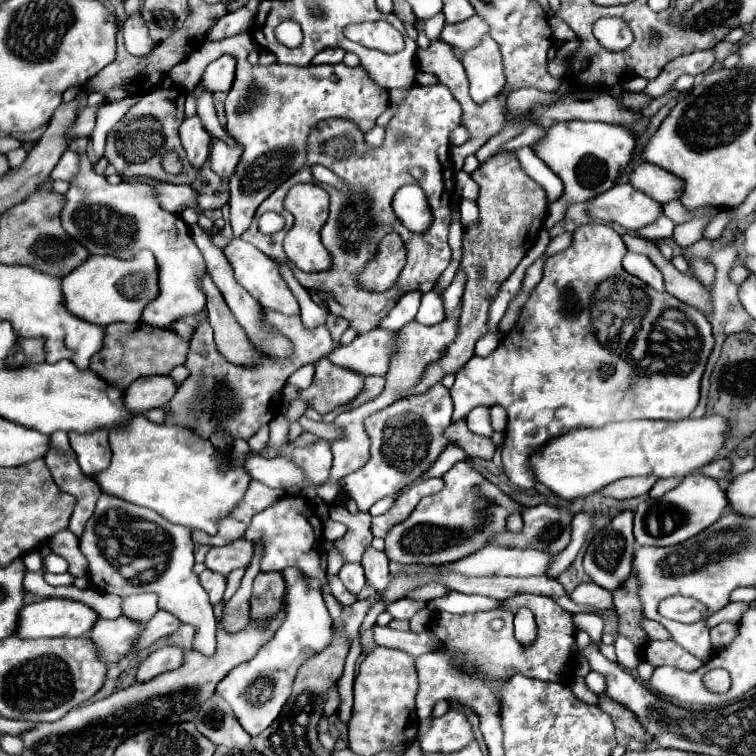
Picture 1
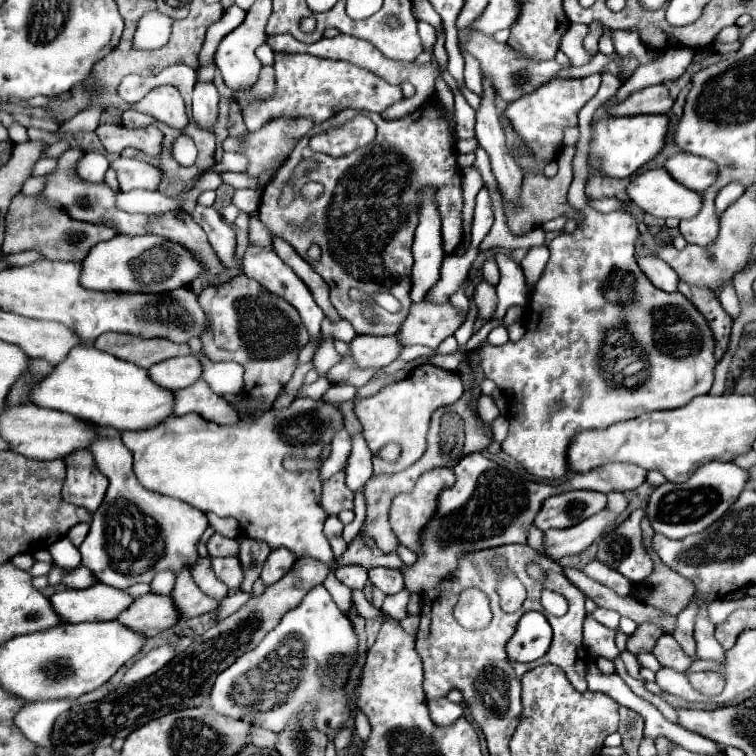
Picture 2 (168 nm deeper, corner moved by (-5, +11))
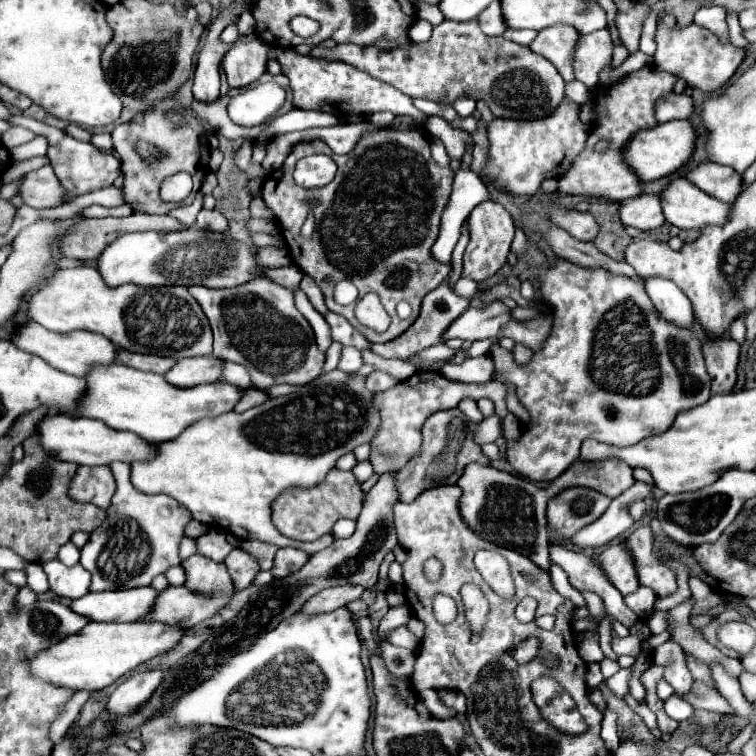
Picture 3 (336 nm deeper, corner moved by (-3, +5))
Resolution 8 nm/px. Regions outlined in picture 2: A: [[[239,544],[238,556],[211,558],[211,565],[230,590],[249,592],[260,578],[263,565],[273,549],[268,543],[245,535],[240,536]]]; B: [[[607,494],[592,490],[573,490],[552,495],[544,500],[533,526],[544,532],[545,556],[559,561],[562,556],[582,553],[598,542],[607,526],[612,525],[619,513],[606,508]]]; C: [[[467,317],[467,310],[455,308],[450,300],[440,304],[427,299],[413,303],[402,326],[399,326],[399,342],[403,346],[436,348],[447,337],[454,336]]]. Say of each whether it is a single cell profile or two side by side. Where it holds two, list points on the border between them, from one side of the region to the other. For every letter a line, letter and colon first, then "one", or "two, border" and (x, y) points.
A: two, border (238, 556), (244, 571), (241, 589)
B: two, border (605, 508), (569, 527), (549, 528), (544, 532)
C: one

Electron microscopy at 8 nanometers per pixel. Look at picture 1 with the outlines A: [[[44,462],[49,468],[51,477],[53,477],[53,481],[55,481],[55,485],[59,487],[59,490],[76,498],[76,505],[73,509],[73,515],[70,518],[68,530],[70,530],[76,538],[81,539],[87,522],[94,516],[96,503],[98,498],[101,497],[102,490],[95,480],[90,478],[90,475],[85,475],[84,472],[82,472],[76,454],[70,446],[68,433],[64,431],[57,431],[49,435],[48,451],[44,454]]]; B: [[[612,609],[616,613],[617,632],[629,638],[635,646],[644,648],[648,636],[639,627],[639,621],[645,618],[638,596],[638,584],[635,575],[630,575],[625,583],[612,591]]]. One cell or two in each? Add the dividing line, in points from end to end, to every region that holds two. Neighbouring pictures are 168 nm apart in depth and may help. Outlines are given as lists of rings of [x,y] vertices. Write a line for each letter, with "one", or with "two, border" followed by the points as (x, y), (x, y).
A: one
B: one

